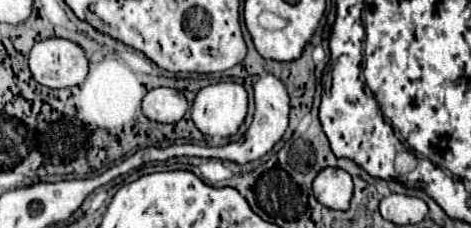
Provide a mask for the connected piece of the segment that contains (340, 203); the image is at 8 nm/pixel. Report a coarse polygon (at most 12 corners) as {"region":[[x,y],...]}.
{"region":[[325,167],[313,181],[321,205],[345,211],[353,179]]}

